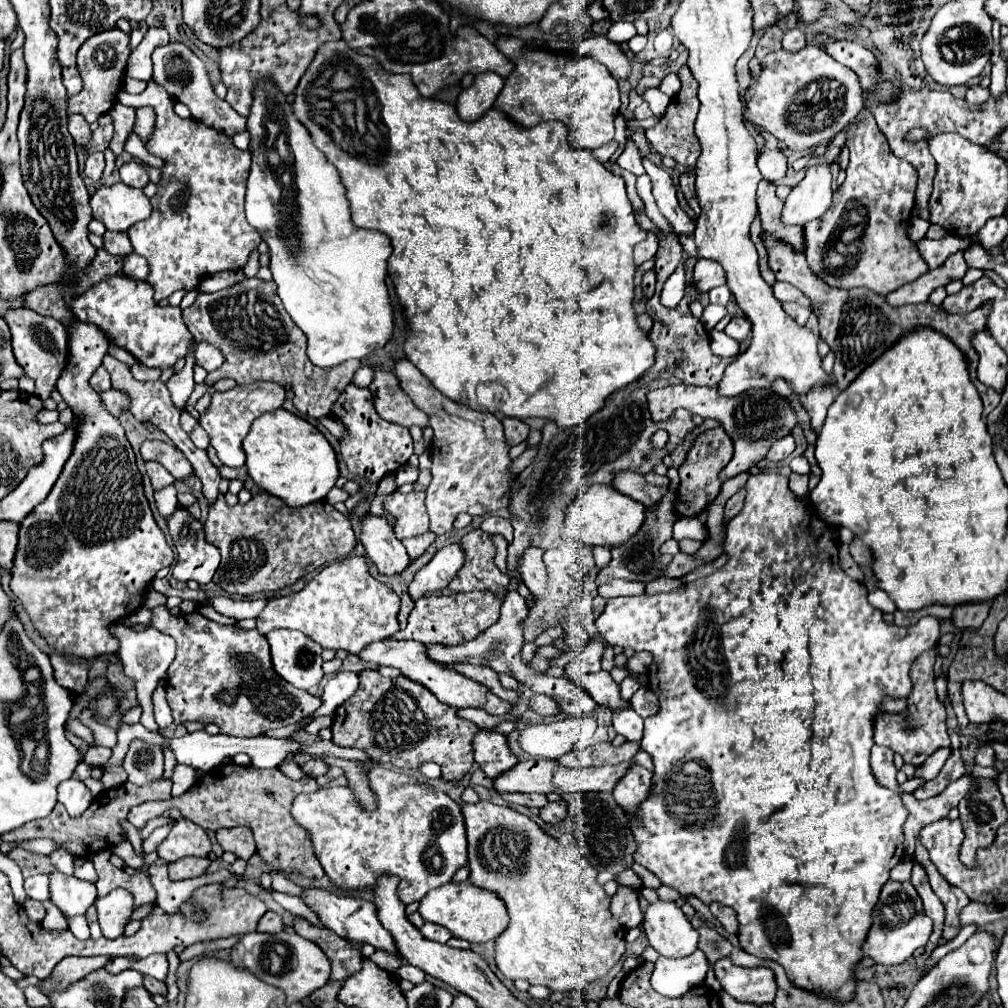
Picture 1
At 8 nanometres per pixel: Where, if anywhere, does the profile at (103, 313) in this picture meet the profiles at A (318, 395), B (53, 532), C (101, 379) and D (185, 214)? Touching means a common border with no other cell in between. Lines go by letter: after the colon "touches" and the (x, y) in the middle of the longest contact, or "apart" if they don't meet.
A: touches (186, 325)
B: touches (94, 324)
C: apart
D: touches (153, 291)

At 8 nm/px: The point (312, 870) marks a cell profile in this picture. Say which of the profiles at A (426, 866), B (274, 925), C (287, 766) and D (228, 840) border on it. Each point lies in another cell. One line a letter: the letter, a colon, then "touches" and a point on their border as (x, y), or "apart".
A: touches (307, 828)
B: apart
C: touches (288, 776)
D: touches (244, 826)

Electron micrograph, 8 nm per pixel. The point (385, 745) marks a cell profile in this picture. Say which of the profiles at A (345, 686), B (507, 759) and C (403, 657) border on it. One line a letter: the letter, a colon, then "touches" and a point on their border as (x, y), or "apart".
A: touches (350, 695)
B: touches (471, 744)
C: touches (429, 691)

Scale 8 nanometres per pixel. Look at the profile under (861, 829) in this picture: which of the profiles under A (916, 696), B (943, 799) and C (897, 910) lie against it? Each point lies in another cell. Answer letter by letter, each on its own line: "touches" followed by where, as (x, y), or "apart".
A: touches (910, 667)
B: touches (904, 824)
C: touches (871, 917)

